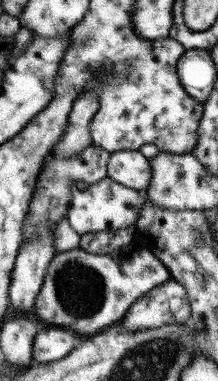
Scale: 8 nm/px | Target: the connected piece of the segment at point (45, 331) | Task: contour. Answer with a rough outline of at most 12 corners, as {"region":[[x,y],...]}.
{"region":[[40,328],[32,363],[54,363],[78,345],[66,329]]}

